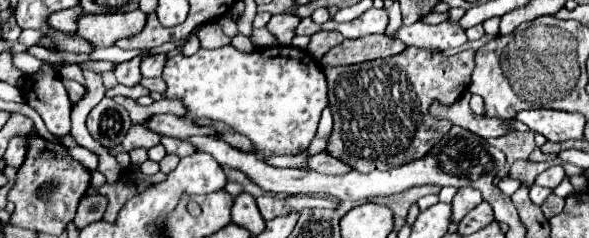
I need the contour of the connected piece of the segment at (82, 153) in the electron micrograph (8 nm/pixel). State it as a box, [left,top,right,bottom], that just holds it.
[63,134,97,171]

